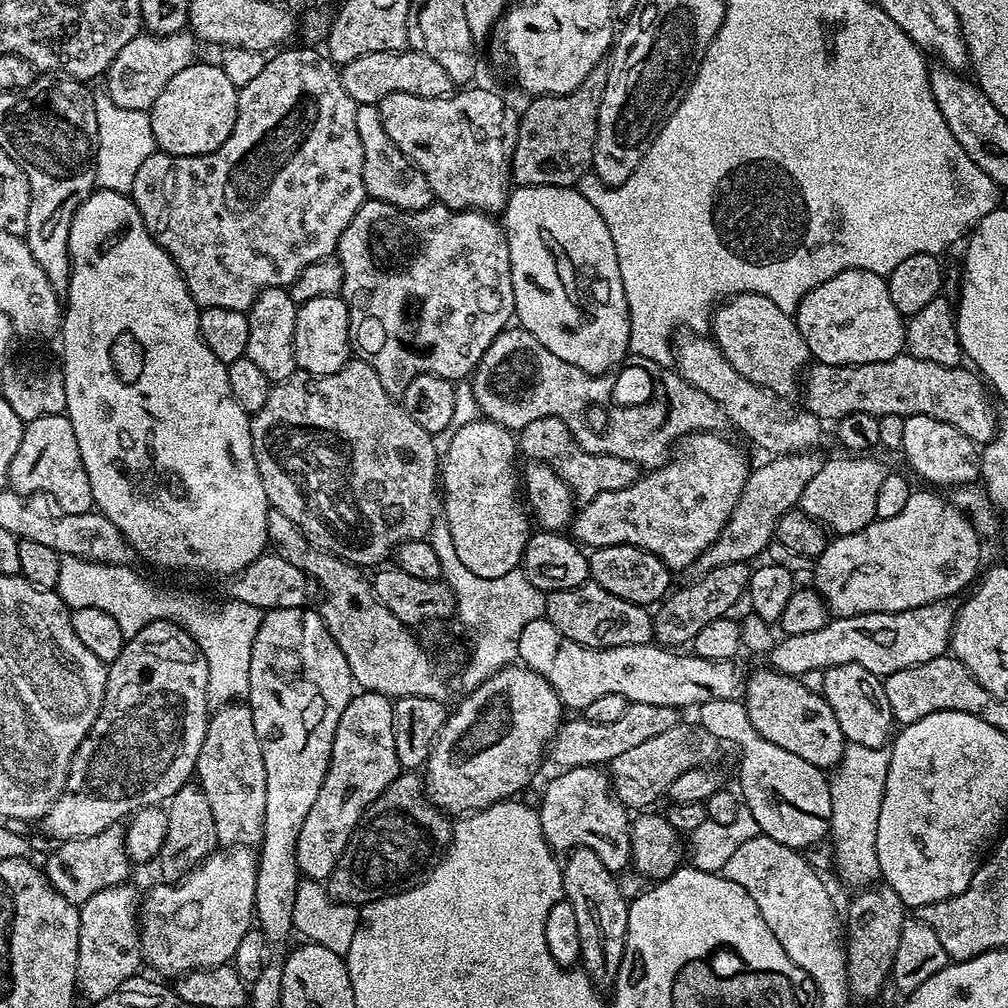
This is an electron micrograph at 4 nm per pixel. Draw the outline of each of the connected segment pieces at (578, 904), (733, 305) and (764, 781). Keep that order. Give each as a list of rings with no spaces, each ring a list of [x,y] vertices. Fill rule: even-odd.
[[[573,848],[571,852],[567,853],[562,864],[562,871],[564,874],[564,895],[574,906],[574,914],[578,917],[581,967],[597,989],[609,989],[615,983],[618,966],[621,965],[622,954],[625,950],[629,897],[624,896],[620,889],[617,873],[606,870],[606,866],[602,866],[602,858],[598,858],[598,854],[594,854],[594,850],[589,848]]]
[[[753,292],[727,297],[712,313],[710,336],[722,350],[726,362],[730,362],[730,366],[734,366],[742,378],[761,384],[781,398],[787,398],[795,388],[797,391],[798,381],[810,360],[806,338],[802,338],[793,313],[782,310],[776,303],[770,302],[770,298]]]
[[[717,700],[714,706],[703,709],[704,717],[698,720],[714,738],[721,742],[729,740],[740,747],[740,788],[742,804],[750,808],[754,819],[765,836],[782,842],[797,850],[808,850],[811,844],[827,837],[832,822],[832,799],[830,780],[825,769],[814,766],[774,742],[766,742],[748,717],[740,700]]]

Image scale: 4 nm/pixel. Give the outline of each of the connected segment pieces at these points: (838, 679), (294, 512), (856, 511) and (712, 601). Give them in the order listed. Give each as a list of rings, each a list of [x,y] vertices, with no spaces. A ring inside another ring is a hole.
[[[846,664],[825,668],[822,673],[824,701],[834,710],[834,718],[838,718],[838,726],[842,730],[848,744],[883,748],[889,743],[894,732],[894,721],[890,702],[886,702],[886,690],[881,677],[870,674],[870,670],[857,664]]]
[[[352,358],[342,366],[342,370],[334,374],[311,376],[308,372],[297,371],[296,375],[289,380],[273,383],[270,394],[266,398],[266,406],[262,406],[262,410],[258,410],[251,417],[251,422],[254,462],[258,466],[258,474],[262,478],[268,503],[282,514],[286,514],[286,518],[290,518],[290,522],[294,522],[294,526],[300,528],[300,533],[313,546],[322,548],[326,552],[333,552],[334,555],[357,566],[365,566],[364,564],[380,566],[387,561],[384,559],[387,556],[389,559],[401,544],[427,537],[434,513],[438,508],[438,467],[441,465],[442,456],[434,450],[431,441],[433,433],[422,430],[422,426],[418,426],[418,422],[410,418],[403,403],[397,402],[388,393],[386,386],[382,386],[382,378],[374,374],[374,366],[359,358]]]
[[[844,454],[841,460],[827,460],[821,463],[818,474],[810,478],[806,490],[802,490],[799,511],[827,526],[837,537],[854,535],[876,520],[874,505],[882,478],[886,475],[878,461],[868,454]]]
[[[727,564],[697,575],[697,580],[685,588],[677,587],[669,591],[668,595],[659,601],[654,612],[652,634],[655,643],[673,650],[691,645],[692,639],[696,637],[698,630],[702,630],[702,626],[707,626],[709,622],[714,622],[733,611],[731,608],[742,600],[751,577],[752,568],[748,564]]]

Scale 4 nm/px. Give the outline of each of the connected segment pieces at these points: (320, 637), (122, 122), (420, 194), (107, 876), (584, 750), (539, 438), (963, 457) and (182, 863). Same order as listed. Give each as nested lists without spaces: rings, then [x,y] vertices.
[[[311,607],[306,608],[269,608],[261,615],[258,634],[254,638],[254,646],[250,650],[250,686],[246,703],[252,710],[254,730],[258,734],[258,742],[262,746],[262,762],[266,762],[266,814],[264,815],[264,837],[258,846],[258,859],[256,862],[256,889],[254,890],[255,923],[263,933],[269,945],[284,944],[288,935],[293,935],[292,915],[294,914],[296,888],[299,887],[302,877],[296,866],[296,847],[298,846],[298,833],[302,830],[302,822],[306,822],[306,814],[310,814],[310,806],[314,806],[314,798],[318,798],[318,790],[322,790],[322,782],[326,778],[328,763],[332,757],[334,734],[338,730],[338,718],[342,718],[342,710],[351,702],[354,695],[354,681],[350,674],[350,666],[346,662],[346,654],[338,650],[338,642],[330,634],[324,624],[319,611]]]
[[[106,94],[95,97],[98,118],[98,142],[96,143],[96,188],[105,188],[125,194],[131,193],[134,177],[142,162],[157,151],[152,117],[142,110],[122,110]]]
[[[375,104],[356,105],[356,123],[358,138],[362,138],[362,182],[364,191],[373,200],[381,200],[394,206],[399,212],[417,212],[426,210],[434,203],[430,190],[430,182],[426,182],[426,174],[418,170],[410,157],[402,154],[394,142],[390,142],[390,134],[382,126],[379,107]]]
[[[113,826],[102,830],[102,834],[94,834],[86,838],[63,841],[48,856],[46,875],[49,882],[71,904],[84,904],[86,898],[94,898],[98,890],[113,888],[129,879],[128,866],[130,859],[125,848],[125,829]]]
[[[629,703],[626,714],[622,714],[622,718],[618,718],[614,722],[590,722],[583,718],[577,718],[577,720],[568,718],[561,723],[560,729],[556,731],[555,738],[552,739],[550,760],[553,760],[557,764],[555,767],[560,770],[608,766],[611,765],[614,758],[618,758],[618,754],[626,754],[626,750],[631,750],[633,746],[638,746],[641,742],[646,742],[650,738],[658,738],[658,734],[662,734],[662,730],[670,730],[670,726],[674,726],[676,723],[678,723],[677,709],[670,706],[633,703]]]
[[[537,418],[518,432],[518,452],[521,457],[537,464],[549,464],[560,475],[562,482],[570,486],[573,497],[581,505],[589,504],[598,494],[606,494],[610,490],[622,490],[630,486],[641,475],[641,469],[626,458],[614,458],[610,454],[594,454],[587,452],[570,434],[566,422],[558,418]]]
[[[905,416],[902,426],[902,457],[925,480],[925,485],[942,484],[956,489],[972,486],[980,480],[981,449],[962,430],[954,430],[950,422],[938,422],[938,418]]]
[[[196,782],[184,784],[182,790],[178,790],[178,794],[174,794],[171,800],[167,801],[166,811],[166,836],[158,855],[159,879],[164,882],[179,882],[217,851],[214,814],[210,814],[210,802],[206,802],[206,794]]]

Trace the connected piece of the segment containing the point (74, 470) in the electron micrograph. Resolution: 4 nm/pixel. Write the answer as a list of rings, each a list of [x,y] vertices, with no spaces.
[[[67,415],[34,418],[25,423],[18,454],[14,454],[14,462],[10,462],[8,483],[11,491],[20,492],[23,496],[44,493],[65,516],[93,511],[90,478],[86,474],[86,466],[82,466],[78,438],[74,438],[74,426],[70,426]]]

